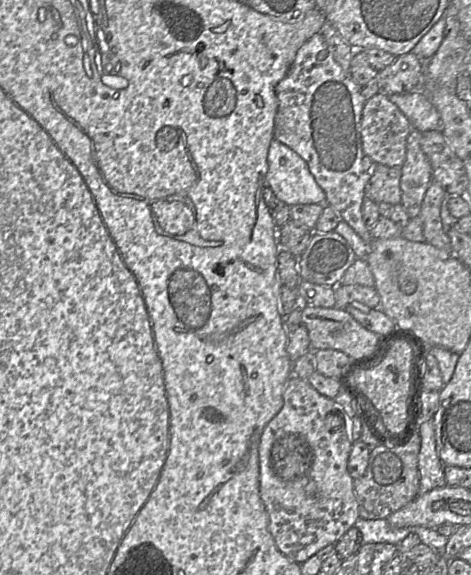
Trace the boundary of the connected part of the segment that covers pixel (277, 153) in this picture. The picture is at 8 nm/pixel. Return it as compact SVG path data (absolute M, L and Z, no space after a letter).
M273 139L268 151L266 185L289 206L325 204L326 194L305 160L285 144Z

